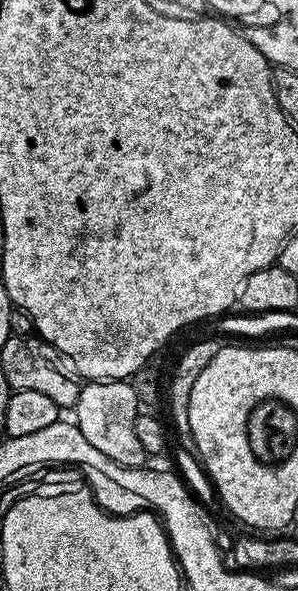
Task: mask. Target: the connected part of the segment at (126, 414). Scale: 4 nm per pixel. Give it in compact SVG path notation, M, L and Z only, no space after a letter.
M119 379L86 382L77 398L75 414L76 425L83 437L87 437L103 457L111 457L111 461L124 467L146 466L147 456L136 432L139 408L132 382Z

